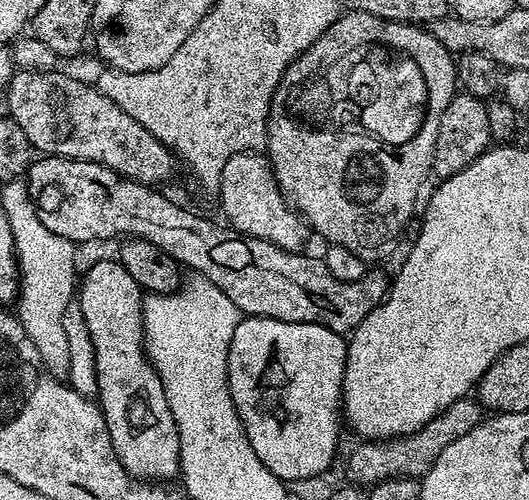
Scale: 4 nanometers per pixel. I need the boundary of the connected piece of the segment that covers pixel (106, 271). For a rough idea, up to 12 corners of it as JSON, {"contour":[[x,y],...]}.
{"contour":[[118,259],[82,274],[95,393],[128,477],[180,476],[144,290]]}

